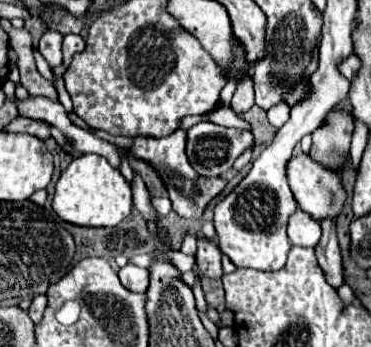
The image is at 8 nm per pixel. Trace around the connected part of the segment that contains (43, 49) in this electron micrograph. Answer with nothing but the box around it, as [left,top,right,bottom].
[37,29,63,67]

